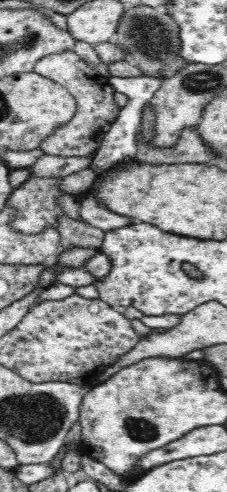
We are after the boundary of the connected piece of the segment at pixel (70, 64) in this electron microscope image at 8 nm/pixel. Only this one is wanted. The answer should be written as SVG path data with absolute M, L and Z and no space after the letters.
M75 52L48 56L36 64L33 72L64 85L77 102L77 111L73 119L69 123L56 127L55 131L41 142L41 149L45 154L56 154L56 156L86 156L95 153L104 133L108 132L110 125L119 115L113 99L116 92L110 85L108 77L100 73L92 73L86 61Z

